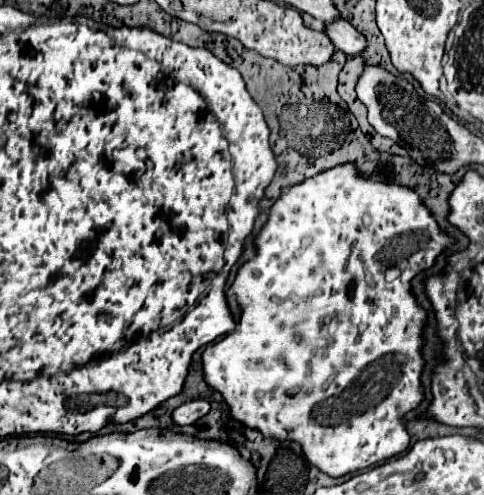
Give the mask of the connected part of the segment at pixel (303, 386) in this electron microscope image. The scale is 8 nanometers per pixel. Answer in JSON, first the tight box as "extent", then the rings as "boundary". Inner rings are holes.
{"extent":[203,162,455,478],"boundary":[[[355,162],[337,164],[311,178],[305,178],[299,184],[281,188],[279,198],[269,208],[267,222],[255,236],[255,258],[239,266],[235,282],[231,284],[231,292],[235,294],[237,304],[241,306],[239,328],[229,332],[223,340],[207,346],[203,352],[205,382],[209,384],[209,388],[217,390],[223,396],[223,400],[229,406],[229,412],[233,414],[237,422],[253,430],[259,430],[263,438],[273,438],[279,442],[285,442],[285,440],[297,442],[305,458],[331,478],[341,478],[345,474],[367,470],[379,462],[399,456],[401,452],[409,448],[409,440],[411,440],[403,416],[415,410],[425,400],[421,374],[425,368],[423,328],[427,324],[427,312],[419,306],[417,298],[413,296],[411,280],[417,274],[431,270],[437,262],[437,256],[443,254],[451,244],[455,244],[455,238],[451,238],[437,224],[433,212],[425,206],[423,198],[411,186],[387,182],[385,178],[379,180],[379,174],[365,174],[357,168]],[[391,266],[397,266],[401,270],[401,276],[393,282],[387,282],[385,270]]]}

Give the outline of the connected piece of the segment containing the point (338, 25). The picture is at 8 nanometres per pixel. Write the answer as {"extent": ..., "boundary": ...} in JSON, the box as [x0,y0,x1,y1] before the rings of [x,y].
{"extent":[325,18,367,56],"boundary":[[[343,18],[327,24],[325,26],[325,34],[331,38],[331,42],[335,44],[335,48],[341,50],[341,52],[345,52],[347,56],[359,56],[367,48],[367,38],[361,32],[357,32]]]}

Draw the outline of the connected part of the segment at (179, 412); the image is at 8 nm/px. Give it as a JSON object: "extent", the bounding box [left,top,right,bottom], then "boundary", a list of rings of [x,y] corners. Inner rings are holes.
{"extent":[173,400,209,426],"boundary":[[[191,400],[191,402],[185,402],[179,408],[175,408],[173,420],[179,426],[189,426],[189,424],[197,422],[199,418],[203,418],[207,412],[209,412],[209,402],[205,402],[205,400]]]}

